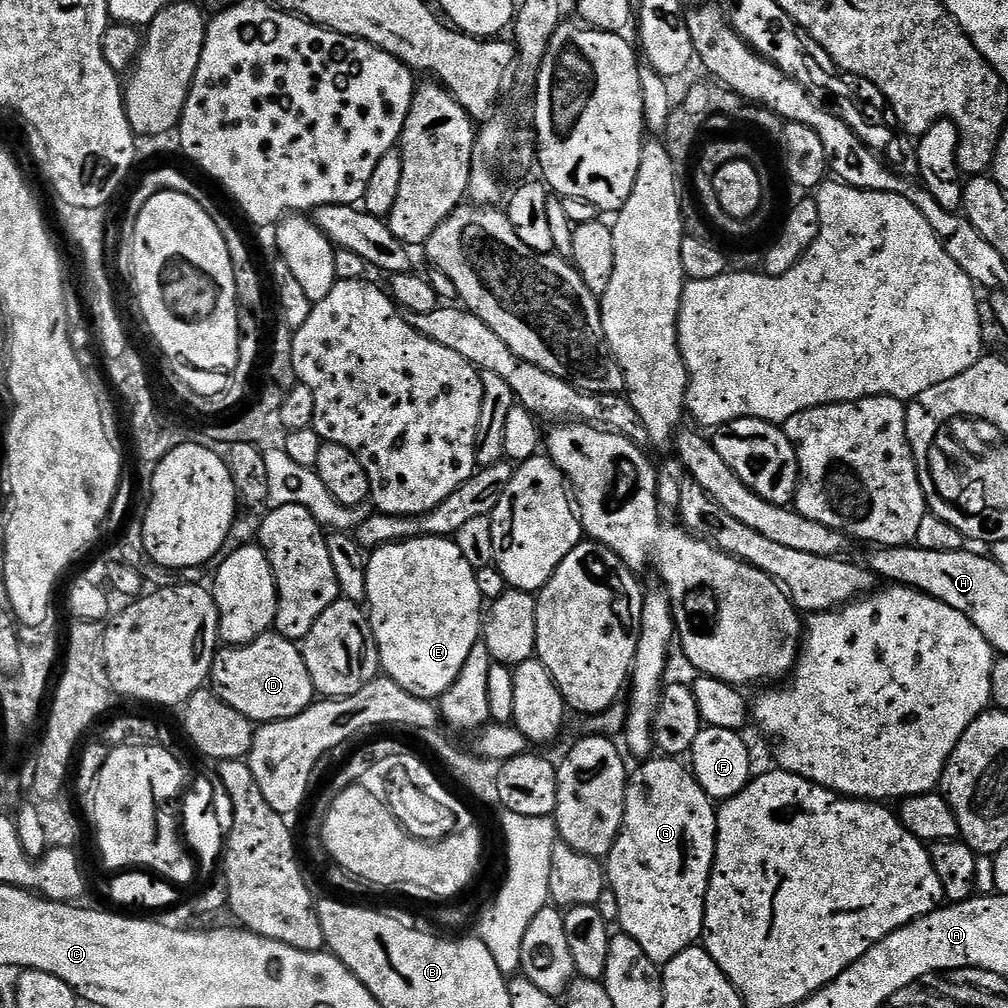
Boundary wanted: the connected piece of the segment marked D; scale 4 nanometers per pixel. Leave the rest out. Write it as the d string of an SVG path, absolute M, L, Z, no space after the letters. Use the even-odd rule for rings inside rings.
M275 630L265 632L249 644L221 647L212 663L210 687L218 698L222 698L222 702L226 702L226 706L234 706L238 714L257 725L294 718L308 709L318 696L314 682L310 678L310 670L306 670L306 662L300 653L300 644L280 636Z

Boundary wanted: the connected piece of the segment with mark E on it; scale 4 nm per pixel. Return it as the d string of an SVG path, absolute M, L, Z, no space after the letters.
M419 536L409 540L396 541L393 544L383 544L380 548L373 549L366 566L367 596L371 630L375 636L376 645L379 648L380 667L383 673L392 681L396 682L404 690L416 697L436 700L448 692L450 686L461 673L463 663L474 645L479 643L482 634L482 623L484 617L484 601L479 593L476 569L470 566L470 562L462 556L462 550L458 549L455 539L443 536Z

